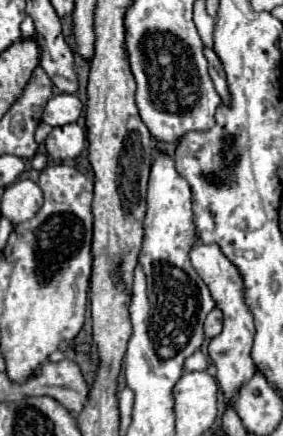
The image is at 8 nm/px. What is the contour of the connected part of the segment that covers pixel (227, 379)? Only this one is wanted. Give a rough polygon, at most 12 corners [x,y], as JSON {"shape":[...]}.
{"shape":[[216,244],[190,252],[224,314],[208,352],[224,400],[256,374],[240,270]]}

